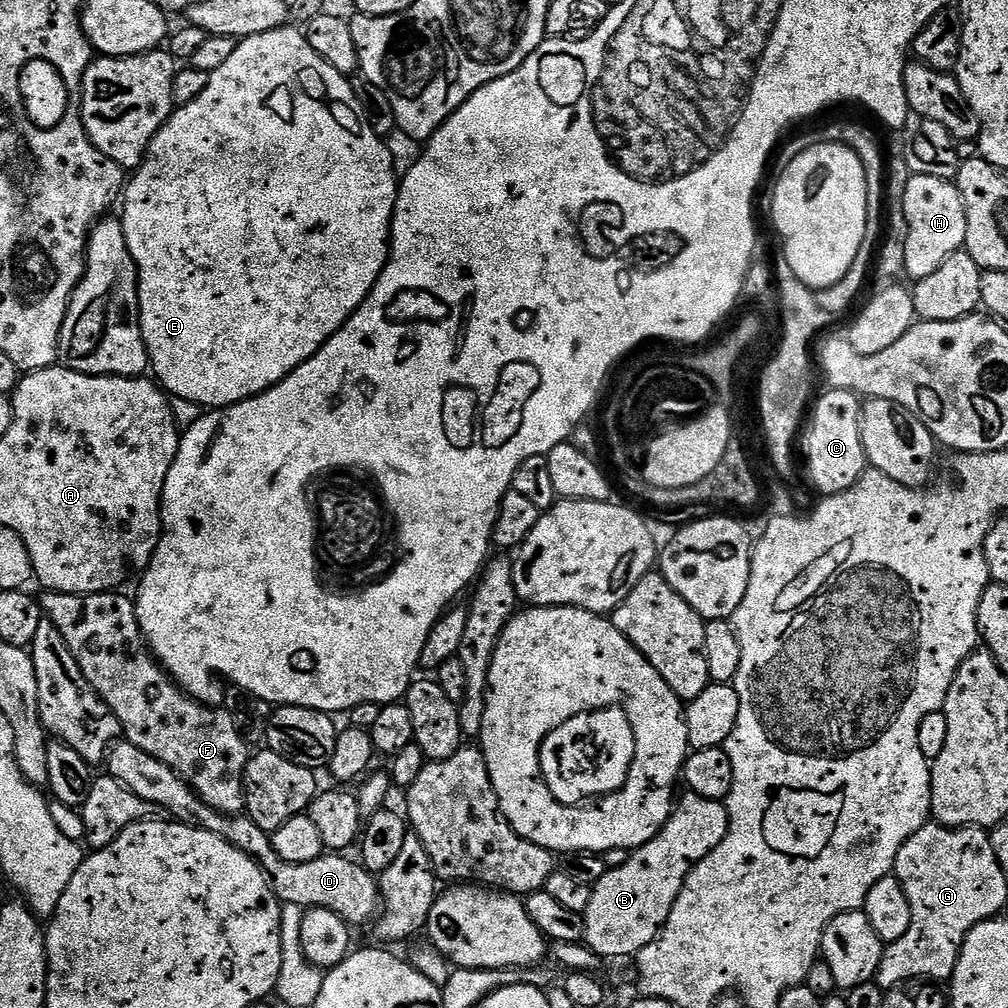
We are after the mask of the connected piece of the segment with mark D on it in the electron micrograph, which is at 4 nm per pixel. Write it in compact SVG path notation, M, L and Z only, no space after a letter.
M121 739L108 749L106 772L122 786L126 786L126 790L138 794L138 798L146 798L146 802L162 806L162 810L166 810L169 817L179 823L204 828L242 850L264 869L281 905L293 904L305 910L325 908L338 914L338 918L350 926L377 919L382 908L380 885L377 877L355 859L347 860L349 857L344 854L325 854L314 858L314 862L286 862L274 850L271 835L263 832L248 815L215 812L176 771L158 762L158 758L146 754L146 750L138 750L138 746L129 740Z

